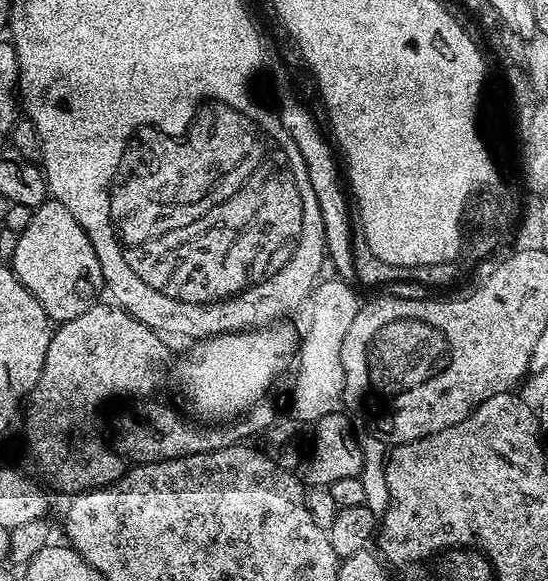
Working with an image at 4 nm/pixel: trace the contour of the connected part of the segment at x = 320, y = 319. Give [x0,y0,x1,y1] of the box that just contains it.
[292,277,362,421]

